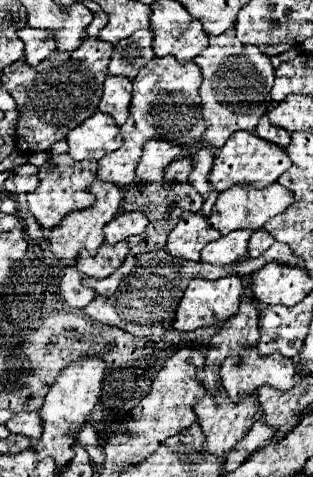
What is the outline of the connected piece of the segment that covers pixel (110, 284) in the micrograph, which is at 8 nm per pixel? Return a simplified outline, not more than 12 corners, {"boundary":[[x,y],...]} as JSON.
{"boundary":[[128,254],[124,264],[108,278],[86,278],[84,284],[102,296],[112,296],[136,258]]}

